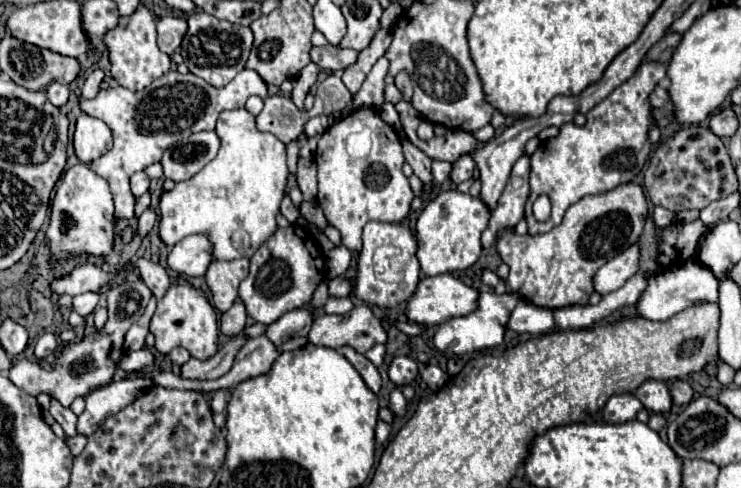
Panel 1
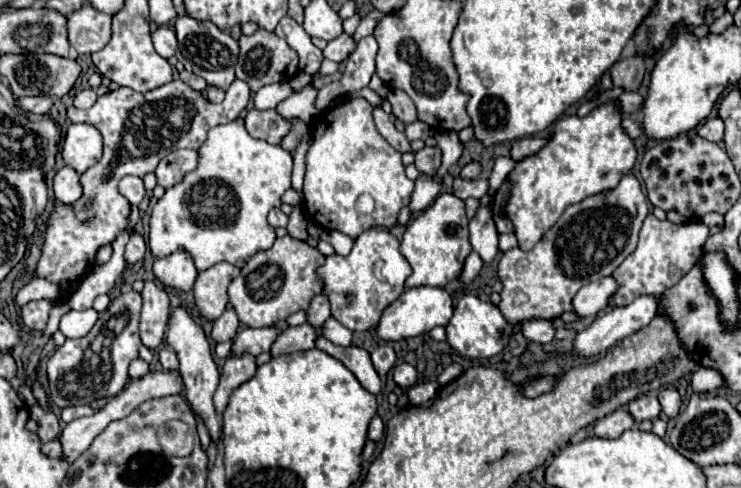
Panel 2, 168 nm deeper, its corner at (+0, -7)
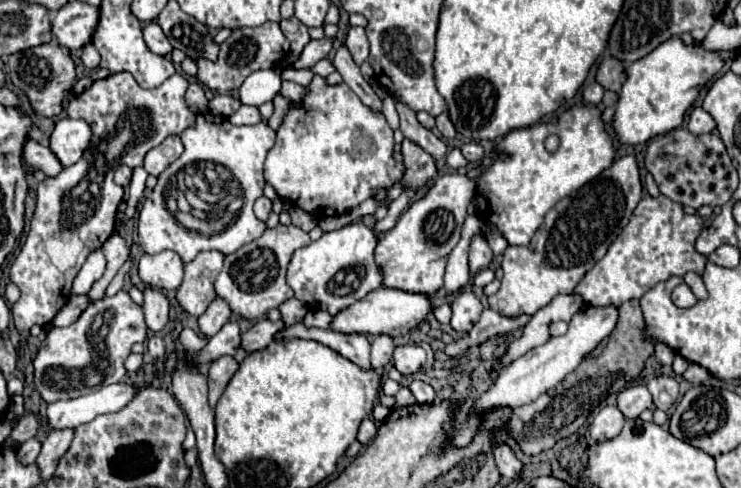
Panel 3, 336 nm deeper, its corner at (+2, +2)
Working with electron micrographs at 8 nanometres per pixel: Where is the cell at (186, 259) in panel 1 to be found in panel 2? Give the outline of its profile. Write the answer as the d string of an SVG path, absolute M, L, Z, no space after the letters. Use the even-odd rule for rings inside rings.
M178 250L166 258L158 258L154 262L154 274L164 286L172 286L178 290L192 290L198 270L192 262L190 254L184 254L184 250Z

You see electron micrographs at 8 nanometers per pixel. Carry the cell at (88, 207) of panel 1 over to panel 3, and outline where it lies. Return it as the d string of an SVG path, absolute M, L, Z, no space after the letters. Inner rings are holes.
M26 139L24 147L22 147L22 159L24 159L24 163L26 163L28 167L40 169L40 171L44 171L48 177L56 177L56 175L62 171L62 165L60 165L60 161L56 159L56 155L54 155L48 147L36 143L34 139Z

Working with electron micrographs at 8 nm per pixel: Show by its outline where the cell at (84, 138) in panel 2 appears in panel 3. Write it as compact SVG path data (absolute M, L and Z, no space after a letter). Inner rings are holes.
M64 117L56 123L50 135L50 149L58 157L62 167L70 167L82 157L84 149L90 143L90 137L92 131L86 121Z

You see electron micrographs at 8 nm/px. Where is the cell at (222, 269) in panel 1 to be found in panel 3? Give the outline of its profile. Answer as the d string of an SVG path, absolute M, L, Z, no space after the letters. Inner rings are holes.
M206 251L198 253L194 261L184 265L184 281L176 289L176 299L186 313L200 317L206 307L216 299L214 279L222 269L222 261L222 253Z

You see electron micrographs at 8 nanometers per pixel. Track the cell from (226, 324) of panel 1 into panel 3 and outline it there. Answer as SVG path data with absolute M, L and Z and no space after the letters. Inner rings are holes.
M216 297L216 299L208 305L208 309L198 317L200 333L204 333L206 337L216 335L216 333L222 329L222 325L230 319L230 315L232 315L232 311L230 311L228 303L226 303L224 299Z

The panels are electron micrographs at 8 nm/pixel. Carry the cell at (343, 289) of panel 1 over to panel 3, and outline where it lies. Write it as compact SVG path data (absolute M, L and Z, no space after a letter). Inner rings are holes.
M290 299L290 301L284 301L282 305L278 305L278 311L282 315L282 321L286 325L294 325L294 323L300 323L306 315L306 305L298 299Z

